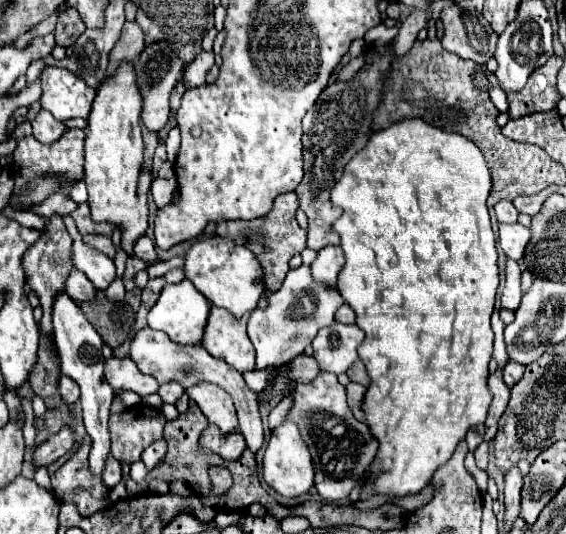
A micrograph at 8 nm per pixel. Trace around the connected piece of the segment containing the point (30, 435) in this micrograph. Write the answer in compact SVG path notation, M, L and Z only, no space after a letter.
M22 400L22 407L25 414L25 424L23 428L23 436L26 447L35 448L36 430L34 428L34 411L32 403L28 400Z

